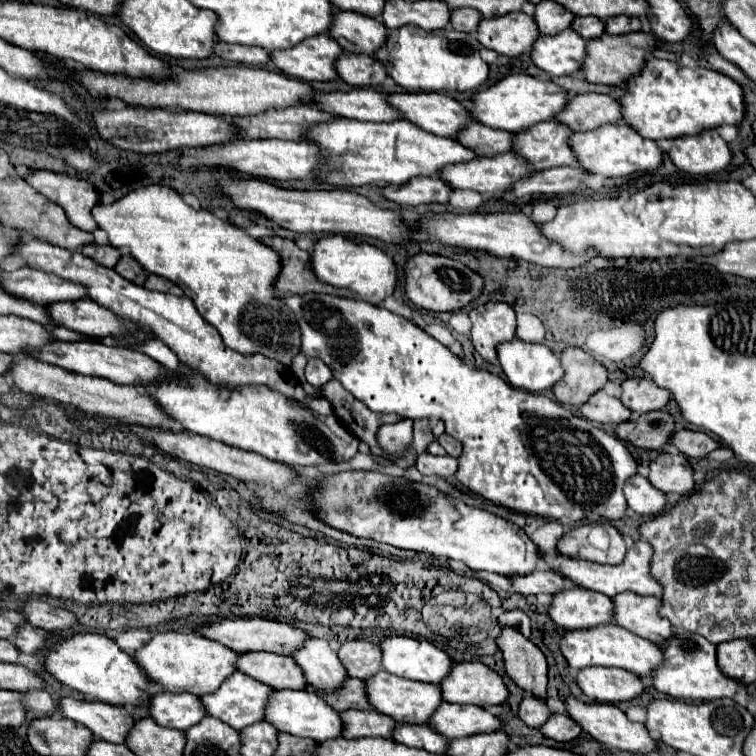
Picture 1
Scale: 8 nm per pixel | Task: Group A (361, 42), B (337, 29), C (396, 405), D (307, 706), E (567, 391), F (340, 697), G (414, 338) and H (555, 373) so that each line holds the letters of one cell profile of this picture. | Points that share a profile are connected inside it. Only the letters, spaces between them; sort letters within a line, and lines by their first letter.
A B
C G
D
E
F
H

